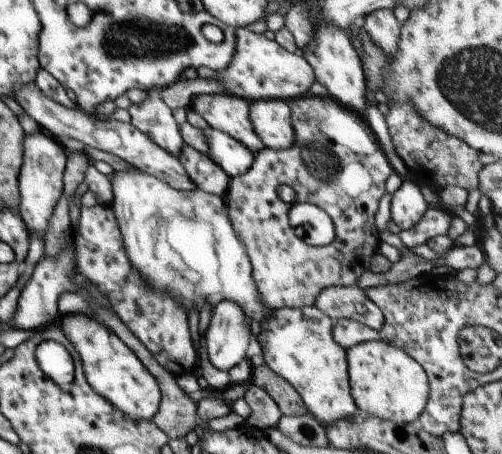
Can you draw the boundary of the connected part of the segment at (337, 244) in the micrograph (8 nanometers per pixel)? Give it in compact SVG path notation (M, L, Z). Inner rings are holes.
M307 94L287 104L292 110L292 126L296 134L294 146L286 150L264 148L255 156L248 172L231 178L226 194L228 216L240 240L244 242L244 248L248 250L260 302L274 310L313 306L324 288L356 285L361 274L370 269L371 258L379 250L381 242L375 215L380 199L387 193L386 181L394 172L364 115L342 106L330 96L320 98ZM284 184L296 193L295 202L314 204L330 216L336 236L330 244L308 246L304 240L296 237L288 217L292 204L283 202L278 196L278 186Z

